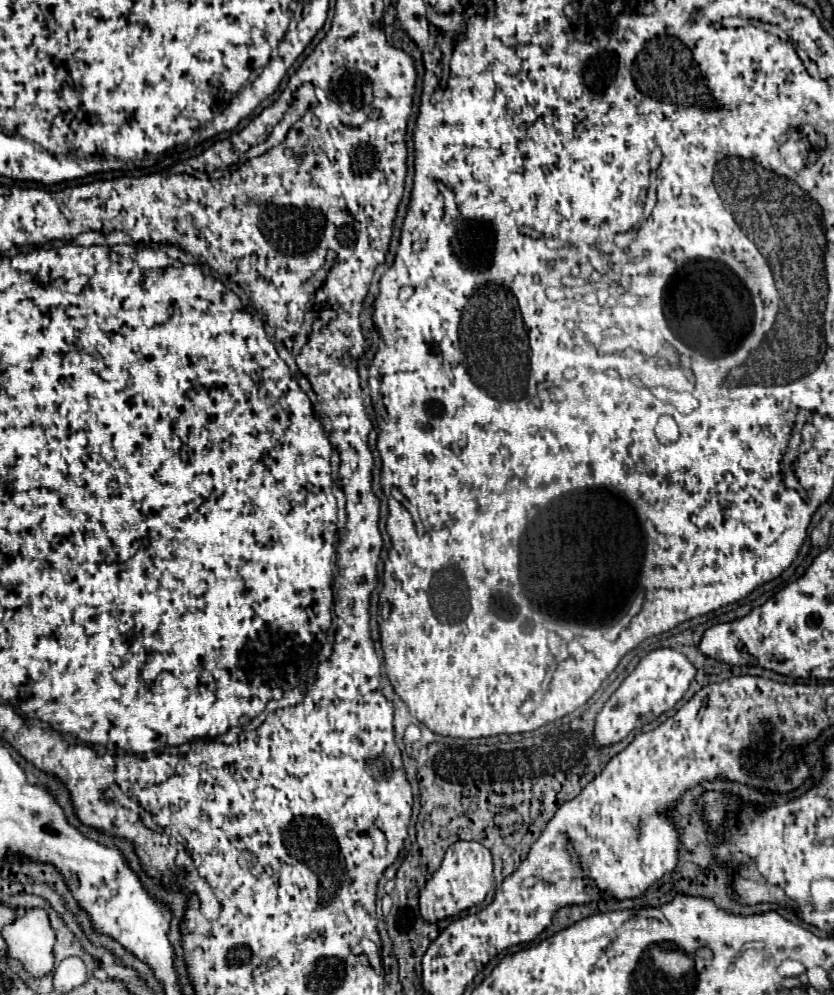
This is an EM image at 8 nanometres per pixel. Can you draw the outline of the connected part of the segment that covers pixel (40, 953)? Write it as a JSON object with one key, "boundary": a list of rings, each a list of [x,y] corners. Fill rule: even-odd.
{"boundary":[[[26,910],[12,924],[2,928],[2,938],[6,940],[8,956],[16,958],[32,978],[42,978],[52,972],[52,946],[56,936],[44,910]]]}

